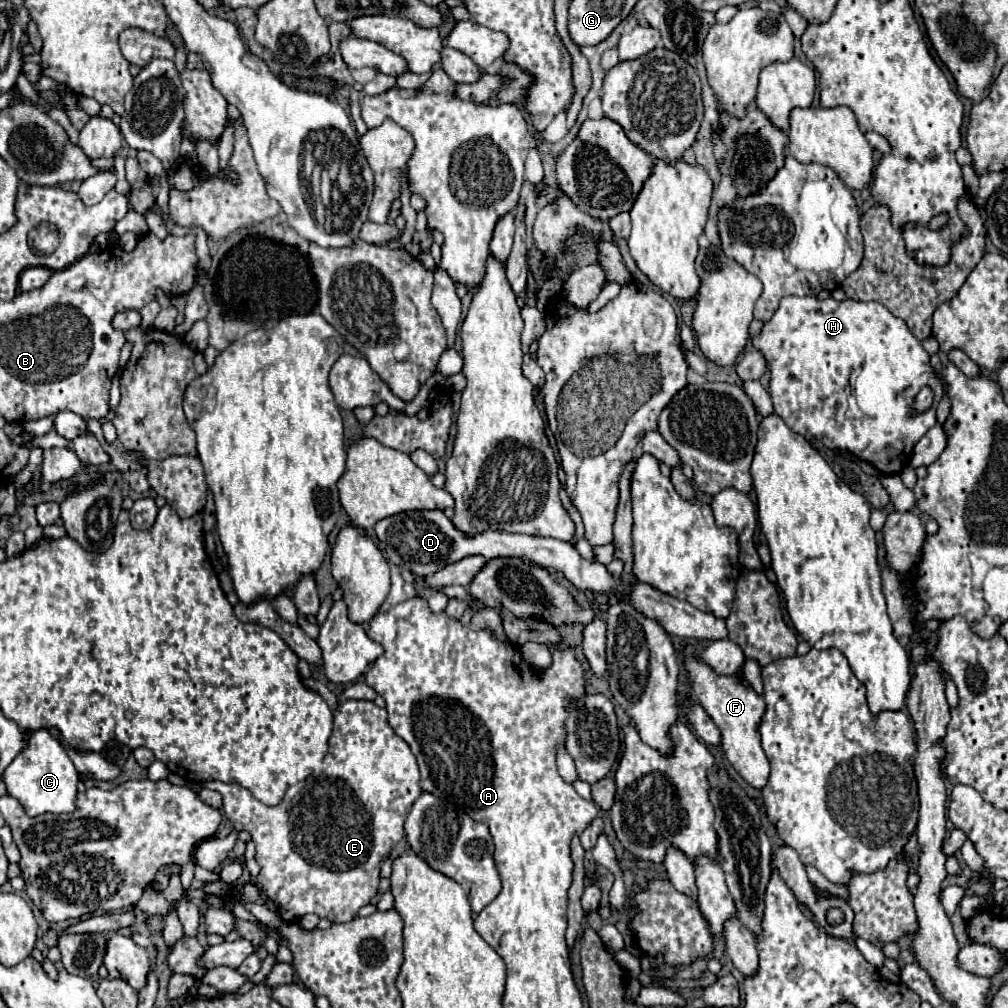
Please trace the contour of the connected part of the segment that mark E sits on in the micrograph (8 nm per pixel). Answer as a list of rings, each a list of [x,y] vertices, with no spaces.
[[[342,701],[338,705],[338,709],[334,711],[334,729],[330,735],[330,749],[326,759],[322,761],[322,767],[316,769],[306,781],[304,787],[299,785],[291,786],[282,800],[282,803],[274,805],[274,807],[266,807],[264,803],[260,803],[248,789],[236,785],[236,783],[220,783],[220,781],[204,781],[200,783],[206,789],[214,789],[222,795],[222,807],[224,813],[228,815],[228,819],[232,821],[236,831],[248,831],[252,835],[252,841],[256,843],[256,861],[262,867],[258,873],[258,887],[262,891],[262,895],[270,897],[272,901],[276,901],[280,905],[280,917],[286,923],[298,923],[306,913],[316,913],[322,919],[328,919],[332,923],[346,923],[352,921],[356,917],[356,913],[360,911],[360,907],[364,907],[366,903],[372,901],[372,897],[378,891],[378,883],[380,883],[380,863],[390,855],[394,843],[398,843],[400,839],[404,839],[404,821],[406,815],[410,811],[410,807],[414,805],[414,801],[420,797],[422,789],[420,789],[420,771],[418,771],[418,763],[416,757],[412,755],[412,751],[408,749],[408,745],[394,733],[394,729],[388,725],[388,713],[386,709],[378,707],[374,701]]]

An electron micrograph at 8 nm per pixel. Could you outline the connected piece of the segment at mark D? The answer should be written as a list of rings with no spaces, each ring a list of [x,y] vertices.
[[[432,509],[432,511],[404,511],[390,515],[386,519],[380,519],[374,525],[376,537],[384,547],[384,553],[388,561],[394,565],[412,571],[418,577],[432,575],[440,569],[444,569],[450,563],[456,563],[468,555],[482,555],[484,559],[494,559],[494,557],[528,557],[532,563],[544,567],[544,569],[556,569],[562,571],[564,577],[574,583],[580,591],[592,589],[594,593],[600,591],[610,591],[612,597],[622,595],[622,581],[612,577],[604,565],[600,563],[590,563],[580,557],[580,553],[564,541],[556,539],[546,539],[546,537],[530,537],[530,535],[518,535],[518,533],[508,533],[508,531],[494,531],[486,529],[476,535],[466,535],[458,527],[454,527],[452,519],[444,515],[442,509]]]

